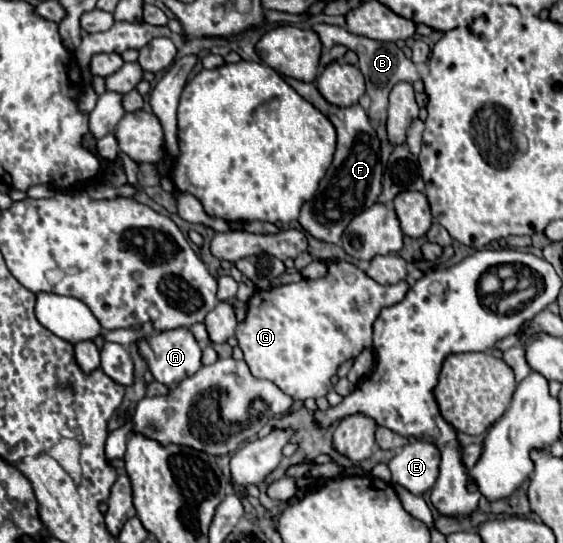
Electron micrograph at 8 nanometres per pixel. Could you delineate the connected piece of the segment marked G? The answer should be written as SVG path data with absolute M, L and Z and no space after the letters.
M329 260L329 274L319 280L303 278L297 284L273 286L269 290L255 292L247 302L247 316L243 322L237 324L237 340L239 348L245 354L245 362L251 368L251 374L257 378L267 378L281 386L289 396L295 400L307 398L321 398L327 396L331 390L331 376L337 374L337 368L349 360L359 356L365 348L371 348L371 332L373 322L381 308L397 304L409 290L405 280L393 286L381 286L373 282L363 270L353 266L351 262L343 260Z

